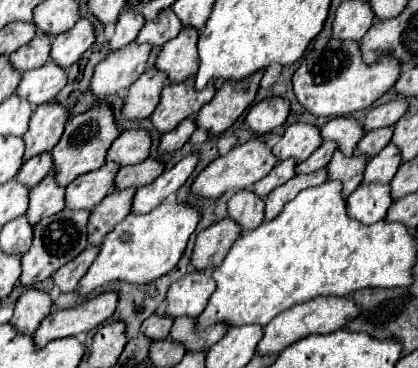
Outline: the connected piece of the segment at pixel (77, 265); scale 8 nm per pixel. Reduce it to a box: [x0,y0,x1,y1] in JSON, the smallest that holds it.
[54,246,100,292]

